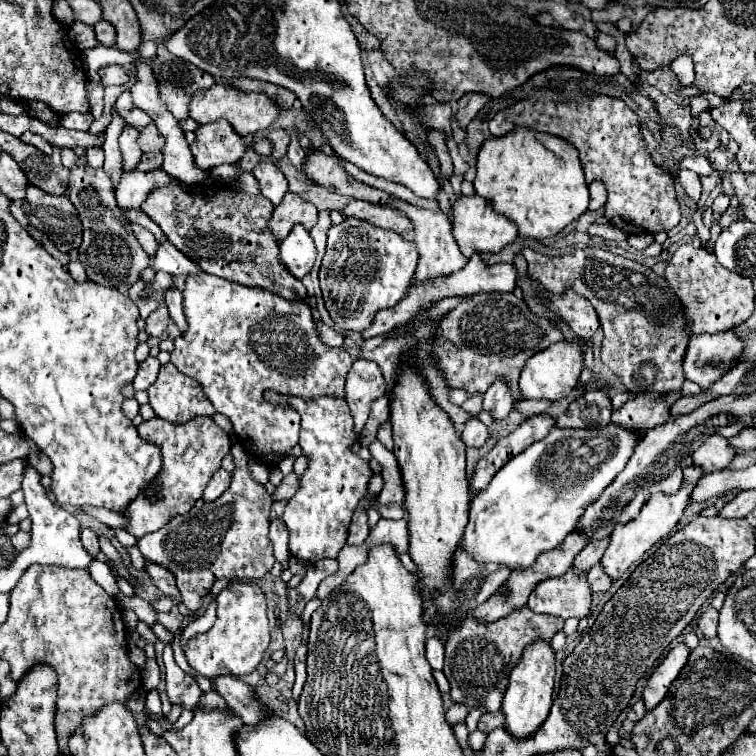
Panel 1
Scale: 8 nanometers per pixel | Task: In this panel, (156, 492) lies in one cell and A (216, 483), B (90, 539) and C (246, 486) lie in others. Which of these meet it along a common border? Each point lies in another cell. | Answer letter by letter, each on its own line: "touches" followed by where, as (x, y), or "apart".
A: touches (208, 481)
B: apart
C: touches (167, 523)

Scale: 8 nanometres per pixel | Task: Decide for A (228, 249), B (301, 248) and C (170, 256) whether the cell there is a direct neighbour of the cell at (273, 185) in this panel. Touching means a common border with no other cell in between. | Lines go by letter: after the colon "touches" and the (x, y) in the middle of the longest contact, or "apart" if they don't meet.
A: touches (268, 199)
B: apart
C: apart

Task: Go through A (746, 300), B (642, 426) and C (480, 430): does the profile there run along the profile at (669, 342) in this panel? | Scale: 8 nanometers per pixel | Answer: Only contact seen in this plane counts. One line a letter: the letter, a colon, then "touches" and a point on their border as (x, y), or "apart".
A: touches (679, 304)
B: touches (655, 394)
C: apart

